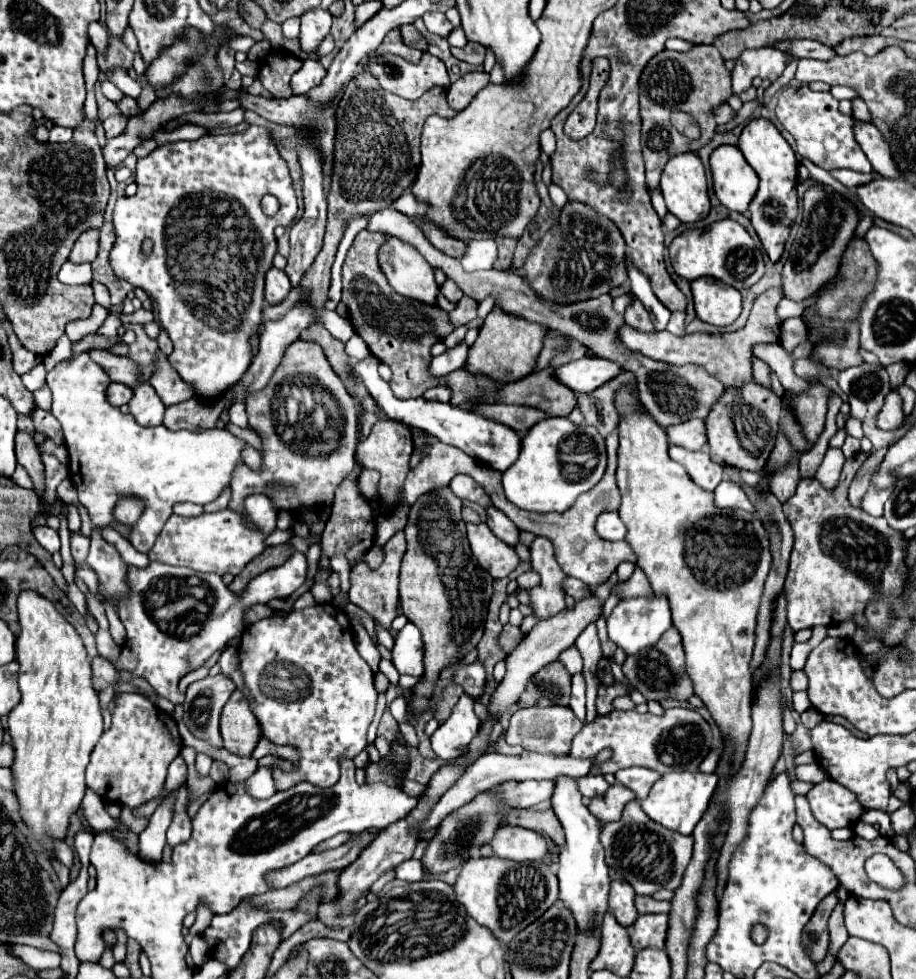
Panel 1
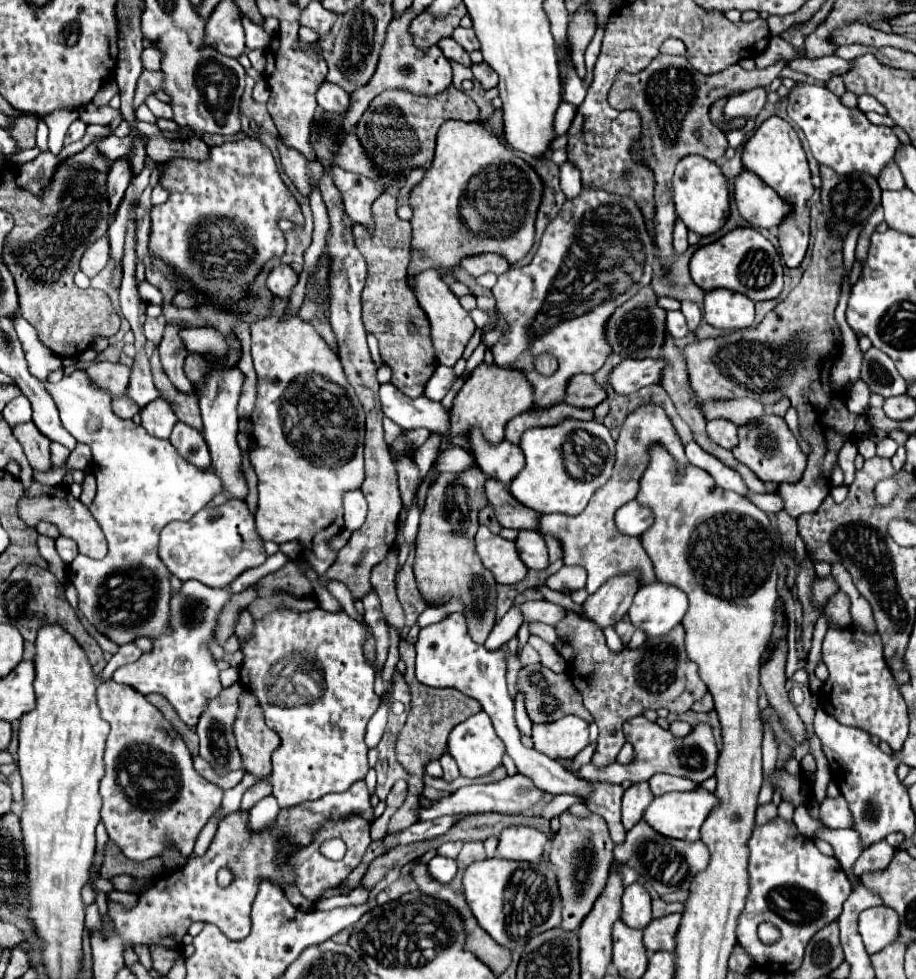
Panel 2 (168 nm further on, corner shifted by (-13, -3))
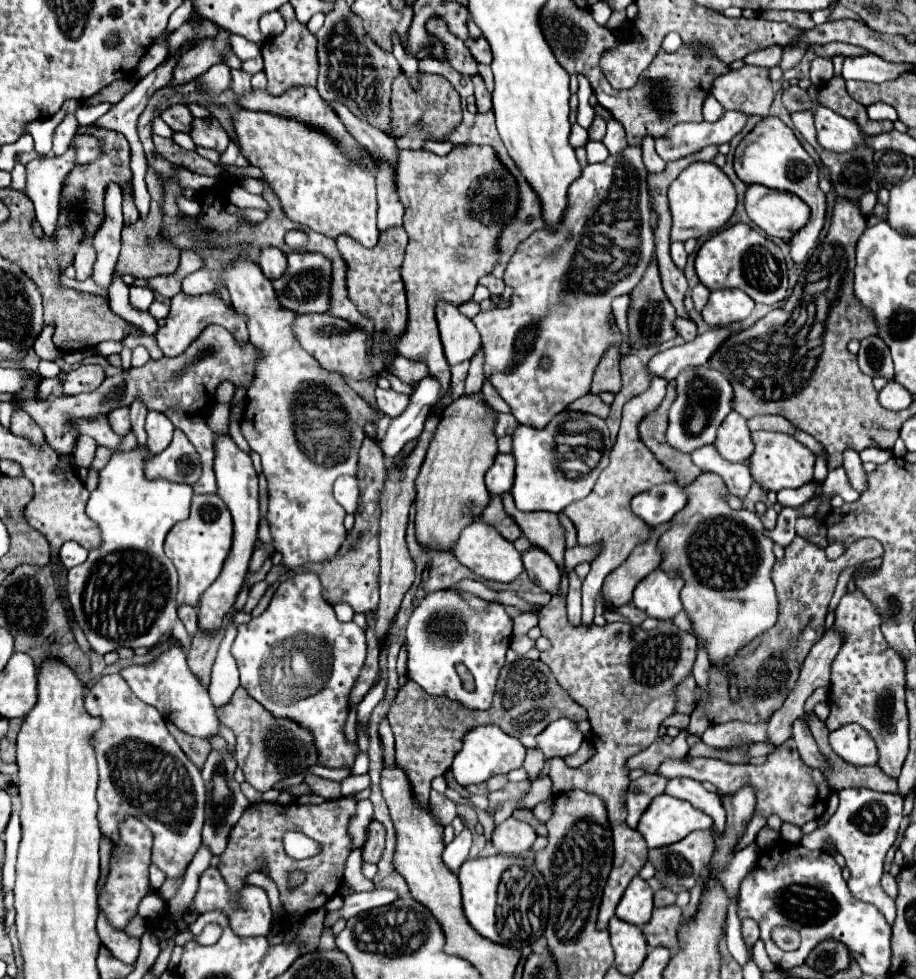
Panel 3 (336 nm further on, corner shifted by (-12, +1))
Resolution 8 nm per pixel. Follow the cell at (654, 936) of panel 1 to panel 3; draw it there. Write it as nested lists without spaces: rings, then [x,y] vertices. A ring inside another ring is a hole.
[[[665,906],[653,908],[653,918],[641,930],[651,948],[665,946],[671,952],[677,952],[681,924],[683,924],[683,910],[679,906]]]

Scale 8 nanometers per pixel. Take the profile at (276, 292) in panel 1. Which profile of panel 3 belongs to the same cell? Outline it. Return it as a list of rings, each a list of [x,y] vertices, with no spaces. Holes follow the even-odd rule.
[[[261,248],[259,254],[259,268],[269,280],[277,280],[277,276],[283,276],[287,266],[287,256],[279,248]]]

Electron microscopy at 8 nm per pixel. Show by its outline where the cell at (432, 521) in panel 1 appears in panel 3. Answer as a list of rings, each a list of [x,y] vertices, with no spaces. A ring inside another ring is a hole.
[[[483,394],[461,396],[443,410],[427,458],[415,480],[417,536],[421,536],[421,540],[437,540],[437,544],[445,544],[445,548],[451,550],[461,534],[461,528],[471,524],[471,520],[461,520],[461,508],[465,508],[467,502],[473,502],[473,508],[483,512],[483,508],[489,504],[491,496],[485,488],[483,476],[487,468],[493,466],[497,456],[497,438],[493,434],[493,426],[495,410],[485,404]]]

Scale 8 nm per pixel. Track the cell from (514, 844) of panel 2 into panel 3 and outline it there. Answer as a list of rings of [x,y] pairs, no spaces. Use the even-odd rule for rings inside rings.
[[[507,818],[499,826],[495,826],[491,842],[501,854],[519,854],[531,850],[535,842],[535,830],[515,818]]]

